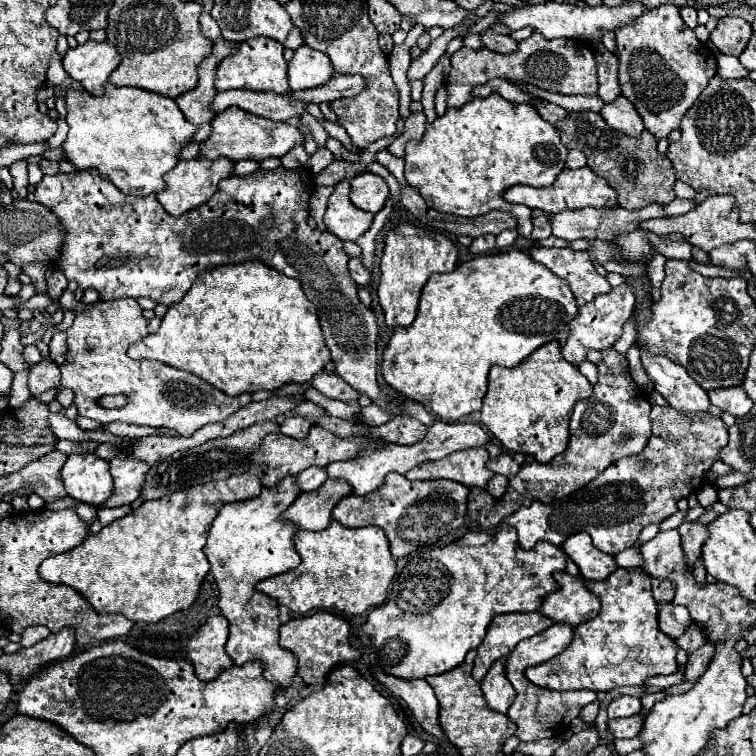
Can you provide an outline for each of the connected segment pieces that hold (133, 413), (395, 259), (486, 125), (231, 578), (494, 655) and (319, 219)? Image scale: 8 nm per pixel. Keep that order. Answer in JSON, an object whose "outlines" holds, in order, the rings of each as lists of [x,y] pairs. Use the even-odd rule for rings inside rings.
{"outlines":[[[[122,298],[122,300],[112,300],[104,302],[98,300],[94,304],[88,304],[82,308],[82,302],[74,312],[74,322],[68,328],[68,352],[64,364],[60,364],[62,372],[62,386],[70,388],[74,392],[74,406],[78,408],[78,416],[86,416],[92,420],[98,420],[102,424],[110,422],[126,422],[126,424],[138,424],[138,426],[164,426],[176,430],[180,436],[192,436],[196,430],[210,422],[218,422],[240,410],[242,406],[252,402],[250,394],[240,394],[240,396],[228,396],[216,388],[212,388],[208,382],[198,378],[196,374],[166,366],[156,360],[132,360],[128,358],[126,350],[132,342],[138,342],[138,338],[144,338],[148,334],[148,320],[142,314],[142,308],[138,306],[136,300],[132,298]],[[106,394],[124,394],[128,402],[122,408],[116,410],[106,410],[98,406],[98,400]]],[[[400,224],[386,234],[384,240],[384,254],[380,262],[380,286],[378,286],[378,300],[386,314],[386,326],[410,326],[418,312],[418,298],[426,284],[426,280],[434,272],[450,272],[456,268],[458,248],[456,244],[444,236],[442,232],[418,228],[414,224]]],[[[500,94],[488,98],[474,98],[460,108],[448,108],[444,116],[438,116],[432,124],[426,124],[426,132],[420,142],[410,140],[406,144],[406,180],[410,186],[418,188],[420,196],[430,208],[436,208],[446,214],[456,216],[480,216],[490,210],[514,212],[520,222],[520,232],[526,234],[526,240],[532,238],[532,210],[522,204],[508,204],[502,198],[502,192],[514,184],[528,186],[552,186],[556,176],[564,170],[568,150],[560,142],[556,128],[542,120],[542,116],[530,104],[514,104],[504,100]]],[[[296,476],[280,480],[272,488],[262,488],[262,492],[252,500],[224,504],[208,532],[208,542],[204,554],[210,562],[210,572],[218,584],[220,600],[218,606],[230,622],[230,638],[226,642],[226,652],[234,664],[246,664],[250,660],[260,660],[266,680],[288,688],[296,676],[298,660],[278,644],[278,604],[270,596],[258,592],[254,586],[264,578],[282,574],[300,564],[300,556],[294,548],[296,524],[288,524],[280,516],[298,498],[300,488]]],[[[540,612],[496,616],[492,620],[492,624],[488,626],[486,638],[478,646],[478,656],[476,656],[474,670],[472,670],[476,680],[482,682],[482,678],[490,670],[490,666],[498,658],[508,656],[520,640],[532,638],[552,624],[554,624],[554,620],[550,620],[548,616],[542,616]]],[[[317,186],[309,201],[310,215],[315,219],[317,228],[322,232],[327,231],[326,226],[324,226],[323,217],[327,208],[328,199],[333,190],[334,186]]]]}

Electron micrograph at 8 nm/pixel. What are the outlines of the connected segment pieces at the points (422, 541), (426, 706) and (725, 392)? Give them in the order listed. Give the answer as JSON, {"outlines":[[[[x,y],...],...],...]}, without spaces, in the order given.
{"outlines":[[[[388,474],[384,484],[368,494],[356,496],[350,494],[342,498],[332,512],[332,518],[342,526],[380,526],[388,538],[390,552],[394,558],[404,558],[420,546],[438,542],[444,534],[454,528],[460,528],[466,516],[466,498],[468,488],[460,482],[450,480],[428,480],[428,482],[410,482],[402,474]]],[[[376,668],[376,678],[392,690],[394,696],[402,698],[412,710],[418,724],[432,736],[446,740],[440,722],[438,722],[438,700],[432,686],[426,680],[396,680],[394,676],[384,674]]],[[[732,386],[732,388],[716,388],[712,392],[708,392],[708,398],[714,406],[718,406],[720,410],[726,410],[730,414],[744,416],[750,412],[750,408],[754,406],[754,402],[750,400],[750,396],[746,394],[746,390],[742,386]]]]}

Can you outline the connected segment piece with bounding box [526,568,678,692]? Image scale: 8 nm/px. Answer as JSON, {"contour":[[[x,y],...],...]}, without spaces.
{"contour":[[[618,568],[602,582],[586,582],[586,588],[594,592],[600,602],[602,610],[596,618],[576,626],[576,636],[572,644],[554,656],[552,660],[532,666],[526,670],[526,678],[546,690],[594,690],[594,692],[610,692],[620,686],[642,686],[646,678],[658,676],[658,674],[674,674],[678,670],[676,664],[676,652],[678,646],[670,636],[664,636],[658,628],[658,604],[652,598],[650,590],[650,578],[644,576],[644,572],[636,572],[636,568]]]}

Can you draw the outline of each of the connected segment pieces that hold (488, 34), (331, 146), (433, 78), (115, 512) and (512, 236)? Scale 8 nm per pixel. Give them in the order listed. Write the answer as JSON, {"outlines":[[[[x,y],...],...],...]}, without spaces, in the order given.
{"outlines":[[[[486,30],[482,32],[482,42],[488,50],[492,52],[498,52],[498,54],[512,54],[518,50],[518,42],[512,40],[510,36],[500,36],[500,34],[494,34],[492,30]]],[[[329,137],[325,147],[334,154],[336,159],[342,159],[350,163],[357,163],[360,160],[359,154],[348,151],[335,138]]],[[[442,54],[440,60],[436,62],[436,66],[432,68],[432,72],[424,78],[424,96],[422,96],[422,106],[424,106],[424,114],[428,118],[428,122],[432,118],[436,118],[436,112],[434,112],[434,94],[440,86],[444,86],[446,82],[446,76],[450,72],[450,56],[448,54]]],[[[120,506],[120,508],[100,508],[100,510],[98,510],[98,520],[100,520],[102,526],[108,526],[108,524],[112,524],[114,520],[126,516],[130,510],[132,510],[130,506]]],[[[504,230],[496,236],[496,247],[498,249],[505,249],[512,246],[518,237],[516,230]]]]}

